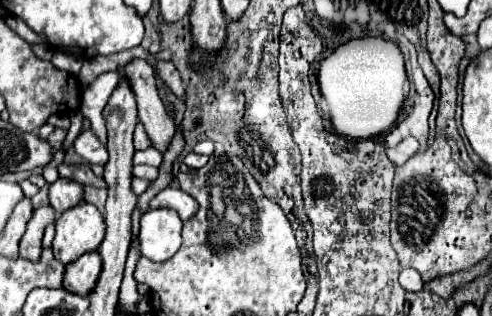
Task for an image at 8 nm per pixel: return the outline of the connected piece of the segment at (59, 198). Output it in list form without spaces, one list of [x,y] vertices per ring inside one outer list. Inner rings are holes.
[[[59,178],[49,188],[49,200],[51,200],[51,206],[61,214],[61,212],[77,206],[83,200],[83,192],[85,190],[79,182]]]

